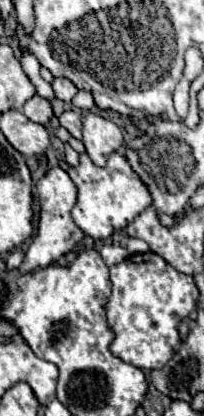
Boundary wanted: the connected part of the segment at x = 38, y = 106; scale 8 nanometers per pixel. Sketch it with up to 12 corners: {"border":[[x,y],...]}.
{"border":[[41,96],[25,102],[23,114],[37,124],[49,124],[51,102]]}

